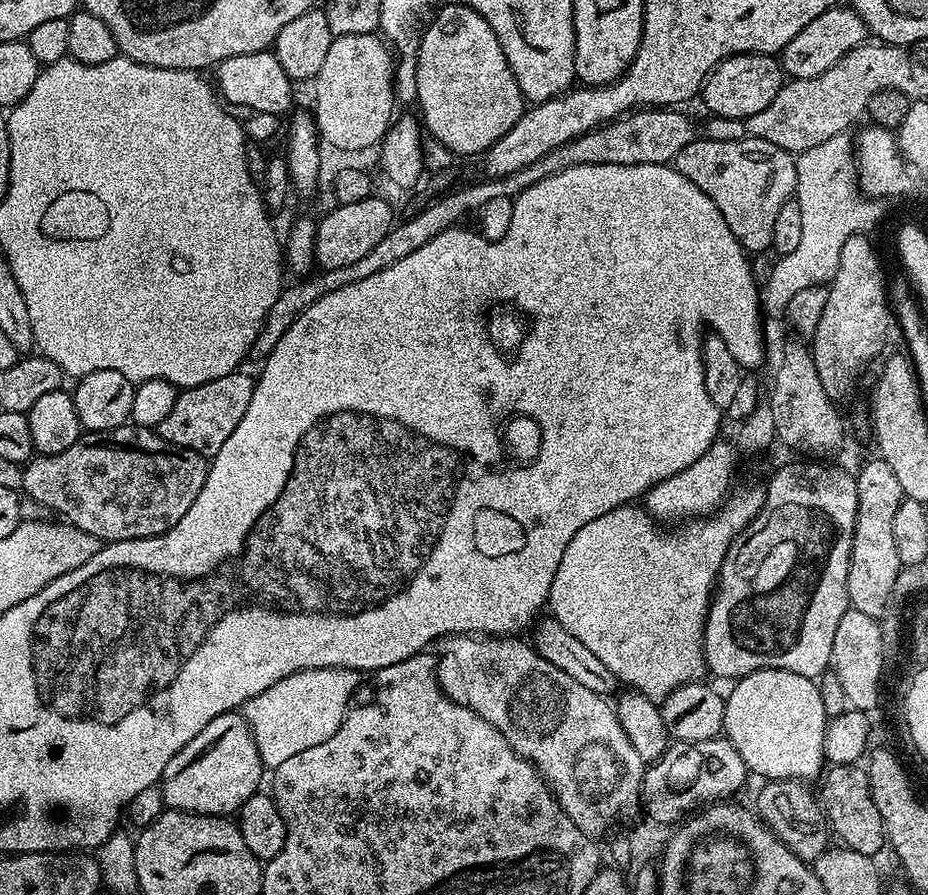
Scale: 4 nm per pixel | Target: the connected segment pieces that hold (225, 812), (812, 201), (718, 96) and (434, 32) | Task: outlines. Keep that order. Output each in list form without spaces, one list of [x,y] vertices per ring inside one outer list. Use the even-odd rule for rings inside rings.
[[[235,711],[206,722],[205,728],[166,762],[158,787],[169,809],[228,818],[239,813],[240,807],[261,791],[260,779],[264,775],[266,769],[256,752],[254,734],[243,715]]]
[[[849,133],[834,135],[795,157],[795,199],[801,211],[801,239],[794,251],[780,256],[778,262],[771,265],[762,290],[762,308],[767,317],[769,314],[783,319],[795,294],[809,286],[830,283],[837,272],[844,242],[854,234],[870,232],[884,214],[883,203],[864,194],[859,186],[855,141],[850,137]]]
[[[741,52],[727,56],[708,73],[702,89],[702,101],[712,116],[725,116],[727,120],[745,120],[758,110],[766,110],[774,102],[774,94],[786,82],[786,73],[775,55],[762,52]]]
[[[467,3],[448,4],[445,8],[435,9],[436,17],[428,24],[424,33],[419,33],[416,49],[416,98],[420,104],[423,125],[431,139],[446,146],[457,157],[476,156],[488,151],[502,134],[518,122],[518,118],[526,111],[526,101],[518,90],[518,82],[506,62],[506,54],[502,54],[502,46],[490,30],[490,22],[482,18]]]

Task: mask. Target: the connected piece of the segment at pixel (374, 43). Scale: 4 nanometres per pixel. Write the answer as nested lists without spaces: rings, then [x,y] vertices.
[[[375,33],[364,35],[342,35],[335,37],[326,54],[325,64],[319,70],[314,81],[313,116],[316,117],[316,129],[321,141],[332,144],[343,150],[366,152],[367,149],[379,145],[386,134],[394,116],[392,114],[395,99],[395,63],[391,49],[387,43]]]

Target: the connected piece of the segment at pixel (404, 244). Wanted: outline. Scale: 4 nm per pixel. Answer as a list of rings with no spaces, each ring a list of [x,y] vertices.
[[[648,106],[643,110],[633,110],[615,120],[608,121],[598,128],[591,128],[586,134],[558,146],[550,154],[542,154],[538,162],[530,162],[522,170],[509,176],[481,179],[481,184],[468,184],[465,188],[455,187],[453,190],[435,197],[433,204],[425,206],[421,212],[413,214],[409,220],[393,223],[392,229],[358,262],[351,266],[342,266],[338,270],[320,270],[307,278],[300,278],[297,284],[281,287],[278,298],[274,298],[274,306],[270,306],[270,315],[260,327],[258,338],[252,344],[251,355],[257,358],[268,356],[278,346],[278,338],[294,326],[294,322],[318,298],[330,294],[334,290],[342,290],[342,286],[354,286],[354,282],[362,282],[362,278],[370,278],[370,274],[378,274],[386,270],[386,266],[394,266],[394,262],[402,262],[414,250],[426,246],[426,242],[438,238],[451,228],[459,228],[471,216],[484,215],[486,235],[490,240],[500,240],[506,234],[508,223],[512,217],[512,201],[522,194],[534,182],[542,182],[542,178],[550,178],[554,174],[562,174],[562,170],[570,170],[574,166],[638,166],[639,164],[667,164],[675,161],[678,150],[690,146],[698,138],[698,124],[676,106]]]

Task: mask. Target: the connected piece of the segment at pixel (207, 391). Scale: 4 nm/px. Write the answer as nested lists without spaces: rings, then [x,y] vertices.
[[[244,370],[226,374],[222,378],[214,378],[214,382],[206,382],[202,386],[185,388],[179,393],[166,418],[162,418],[158,429],[166,442],[182,446],[186,450],[194,450],[205,458],[211,458],[222,450],[226,438],[234,434],[238,422],[242,422],[242,414],[246,414],[246,406],[250,406],[250,398],[254,398],[256,381]]]

